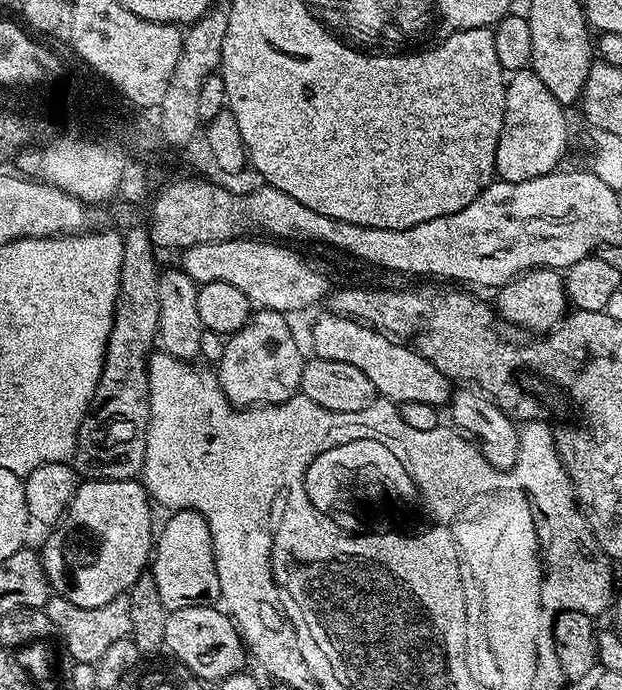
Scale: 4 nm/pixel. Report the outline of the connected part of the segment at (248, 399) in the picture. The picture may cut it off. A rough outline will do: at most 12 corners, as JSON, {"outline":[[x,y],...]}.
{"outline":[[260,308],[223,341],[237,408],[300,392],[306,356],[285,313]]}

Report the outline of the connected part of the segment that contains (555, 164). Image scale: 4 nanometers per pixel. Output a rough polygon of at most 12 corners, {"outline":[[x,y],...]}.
{"outline":[[531,67],[504,85],[496,176],[557,171],[568,120]]}

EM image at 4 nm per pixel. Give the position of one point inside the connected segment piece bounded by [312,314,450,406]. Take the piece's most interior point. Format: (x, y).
(400, 374)

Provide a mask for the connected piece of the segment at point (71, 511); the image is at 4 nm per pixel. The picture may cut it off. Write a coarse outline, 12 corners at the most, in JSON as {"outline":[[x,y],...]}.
{"outline":[[84,480],[39,549],[51,591],[106,606],[145,575],[153,501]]}

